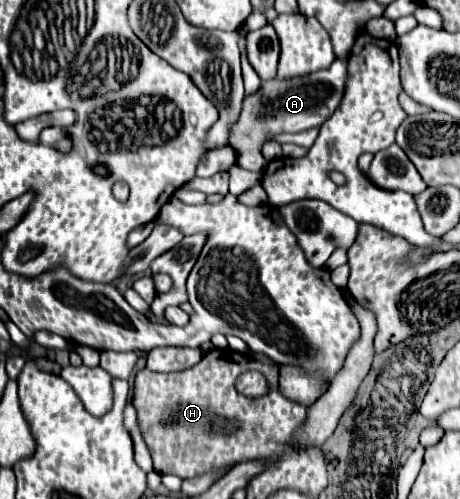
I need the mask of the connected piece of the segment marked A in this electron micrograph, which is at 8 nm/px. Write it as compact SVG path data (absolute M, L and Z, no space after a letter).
M334 60L330 68L318 70L314 74L306 74L304 78L272 78L270 82L262 82L262 86L244 98L242 106L242 118L234 122L234 134L230 134L230 148L236 150L238 162L236 166L250 170L250 172L262 172L266 166L266 160L262 156L262 146L274 138L274 134L284 134L284 132L302 132L308 128L318 128L322 126L332 112L338 108L342 94L344 94L344 84L346 84L346 60Z

